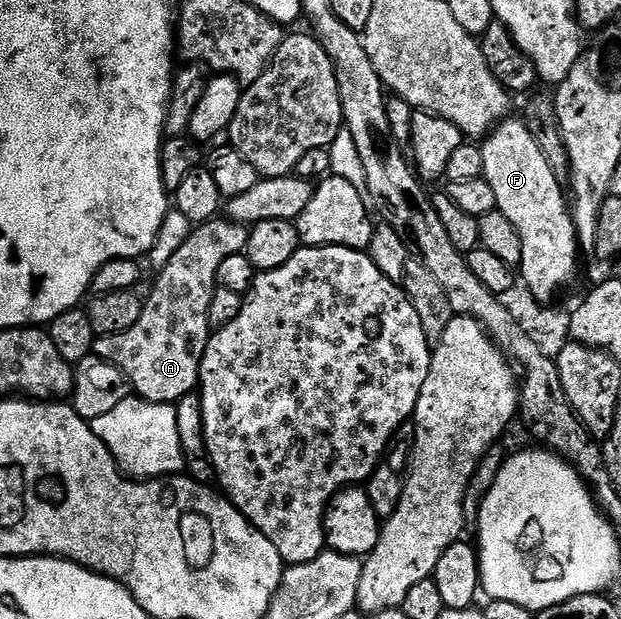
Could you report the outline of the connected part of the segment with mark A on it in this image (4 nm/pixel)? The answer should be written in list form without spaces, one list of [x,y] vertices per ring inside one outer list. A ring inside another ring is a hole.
[[[217,217],[209,223],[193,226],[186,241],[178,247],[170,261],[156,275],[156,284],[152,292],[144,299],[142,317],[138,317],[138,325],[117,335],[102,335],[92,347],[92,354],[100,359],[113,363],[124,375],[127,386],[132,387],[139,398],[147,403],[171,403],[175,405],[182,397],[193,394],[197,390],[200,379],[200,366],[204,350],[208,344],[210,328],[208,310],[210,297],[217,289],[216,278],[218,268],[226,257],[243,255],[248,249],[249,228],[243,223],[233,223],[227,217]]]

